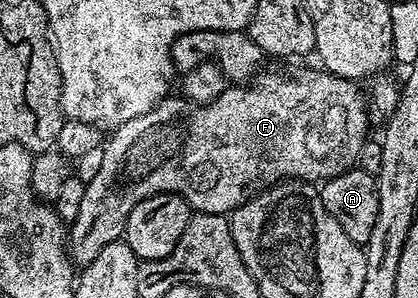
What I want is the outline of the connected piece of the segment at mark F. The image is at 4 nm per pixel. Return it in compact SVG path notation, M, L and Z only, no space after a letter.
M204 61L196 69L185 72L181 76L182 91L194 103L189 103L186 99L174 99L175 97L161 99L148 113L144 113L140 117L132 117L132 121L113 128L111 135L114 136L111 139L109 136L105 140L103 144L102 164L92 181L86 185L80 210L68 229L67 248L71 260L78 265L91 263L104 245L115 242L123 234L126 222L128 221L128 213L132 213L134 206L153 195L159 195L160 193L181 195L195 212L204 215L229 216L231 211L236 210L240 204L246 202L251 193L257 192L267 185L273 185L287 179L300 179L308 183L317 184L319 181L331 179L340 173L351 170L359 162L361 147L368 140L366 126L369 125L371 116L368 114L367 96L364 94L363 88L362 91L358 88L361 86L355 80L336 77L325 69L317 70L298 71L295 75L281 75L278 71L263 70L261 73L254 75L252 81L247 82L245 85L230 86L228 86L226 76L218 68L217 63L213 61Z

